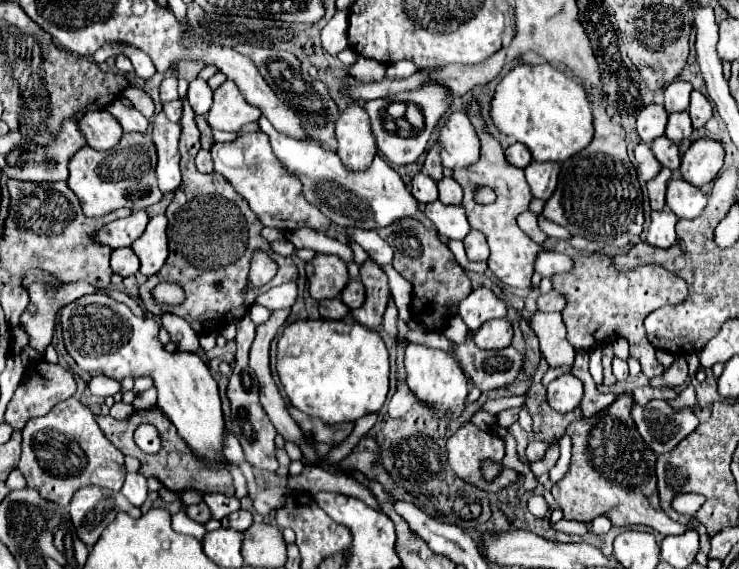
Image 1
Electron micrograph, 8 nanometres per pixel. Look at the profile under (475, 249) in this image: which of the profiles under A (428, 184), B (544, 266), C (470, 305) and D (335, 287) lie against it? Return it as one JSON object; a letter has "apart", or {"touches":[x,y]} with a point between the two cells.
{"A":"apart","B":"apart","C":"apart","D":"apart"}

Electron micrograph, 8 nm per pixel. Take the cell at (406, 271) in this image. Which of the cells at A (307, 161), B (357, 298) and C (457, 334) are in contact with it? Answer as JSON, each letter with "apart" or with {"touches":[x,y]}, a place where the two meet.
{"A":{"touches":[398,221]},"B":"apart","C":{"touches":[447,321]}}

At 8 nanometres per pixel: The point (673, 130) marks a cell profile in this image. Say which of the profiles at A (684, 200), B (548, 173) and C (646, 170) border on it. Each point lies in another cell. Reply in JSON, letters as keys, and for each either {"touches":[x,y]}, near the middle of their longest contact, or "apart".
{"A":"apart","B":"apart","C":"apart"}

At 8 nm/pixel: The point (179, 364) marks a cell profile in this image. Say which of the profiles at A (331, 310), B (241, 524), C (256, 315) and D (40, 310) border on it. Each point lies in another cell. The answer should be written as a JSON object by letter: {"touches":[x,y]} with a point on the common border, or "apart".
{"A":"apart","B":"apart","C":"apart","D":{"touches":[78,297]}}

